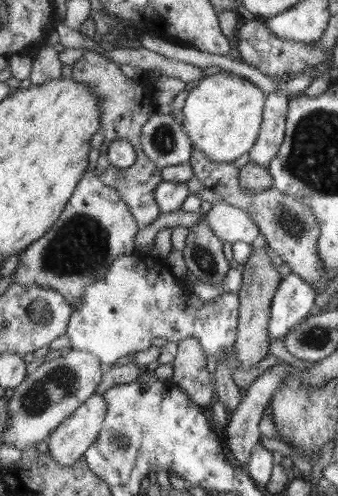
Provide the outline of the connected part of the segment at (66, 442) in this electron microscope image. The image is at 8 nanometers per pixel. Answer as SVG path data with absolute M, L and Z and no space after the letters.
M100 394L90 396L48 436L48 454L58 466L73 466L96 441L106 417L106 402Z

